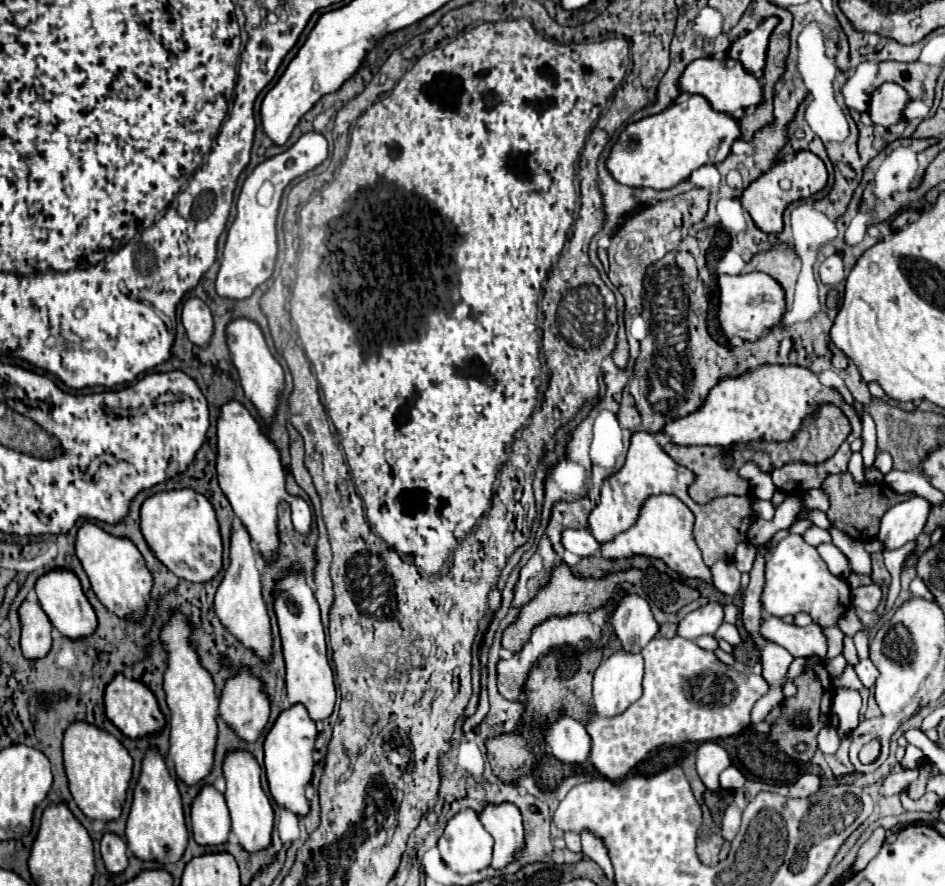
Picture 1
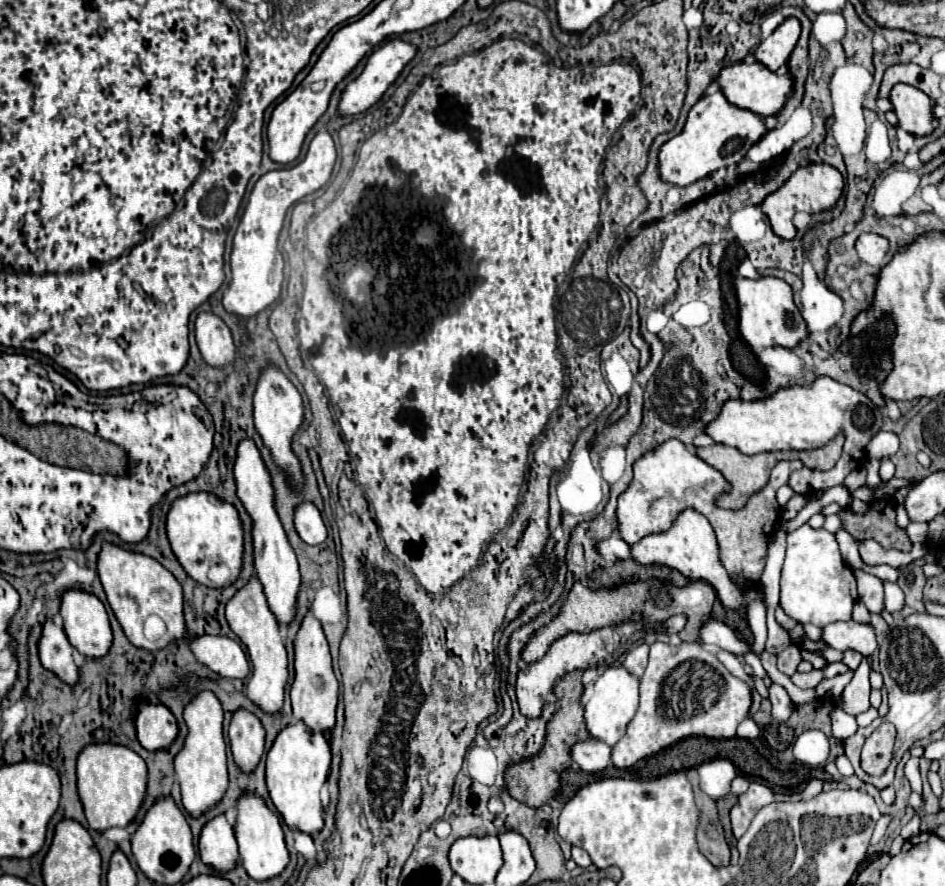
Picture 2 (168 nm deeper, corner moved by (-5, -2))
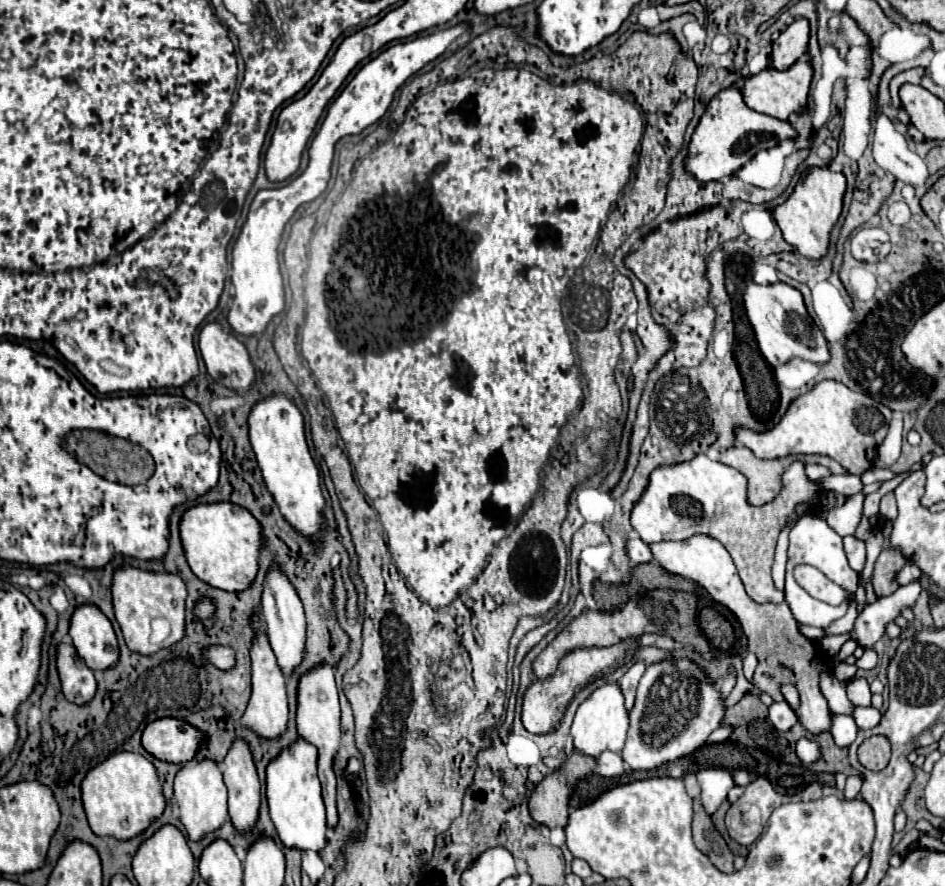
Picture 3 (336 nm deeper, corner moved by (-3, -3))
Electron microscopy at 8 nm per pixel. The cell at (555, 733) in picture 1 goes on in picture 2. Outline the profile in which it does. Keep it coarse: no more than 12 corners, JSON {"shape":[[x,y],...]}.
{"shape":[[597,738],[575,742],[571,760],[585,772],[611,762],[611,746]]}

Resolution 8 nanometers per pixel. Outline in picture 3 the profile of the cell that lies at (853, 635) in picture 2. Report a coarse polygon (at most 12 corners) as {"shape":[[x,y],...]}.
{"shape":[[919,581],[865,605],[851,637],[873,647],[921,593]]}

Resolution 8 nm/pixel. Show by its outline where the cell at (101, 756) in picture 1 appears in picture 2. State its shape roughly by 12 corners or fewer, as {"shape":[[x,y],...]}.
{"shape":[[111,742],[87,744],[77,788],[87,822],[125,828],[147,766]]}

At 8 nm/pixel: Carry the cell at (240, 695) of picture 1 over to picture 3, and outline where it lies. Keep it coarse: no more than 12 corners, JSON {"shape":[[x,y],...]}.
{"shape":[[237,739],[221,769],[231,823],[255,827],[261,787],[247,743]]}

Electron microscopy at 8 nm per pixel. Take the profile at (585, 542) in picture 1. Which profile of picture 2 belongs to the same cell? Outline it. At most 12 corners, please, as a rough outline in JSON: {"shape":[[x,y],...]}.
{"shape":[[619,534],[595,544],[597,554],[613,564],[629,558],[629,544]]}

